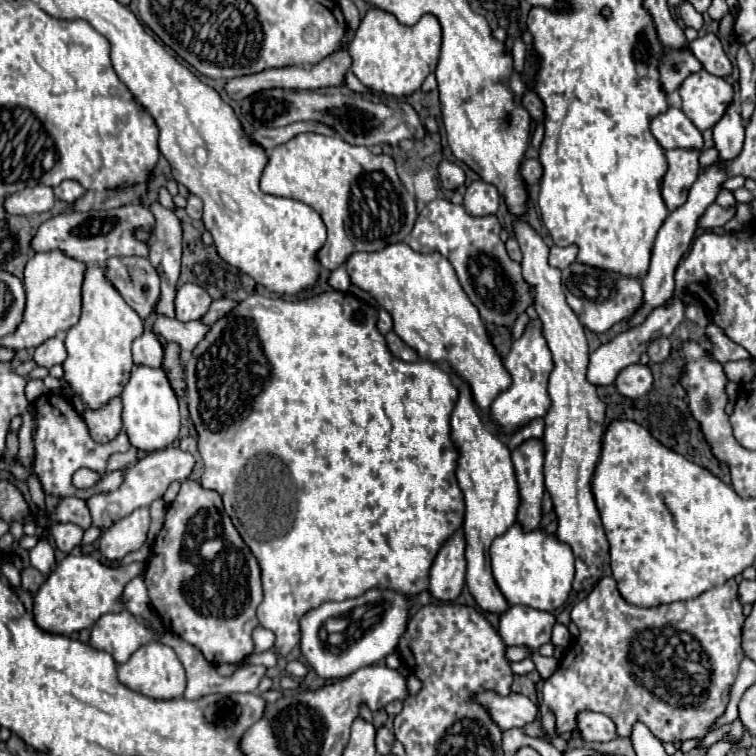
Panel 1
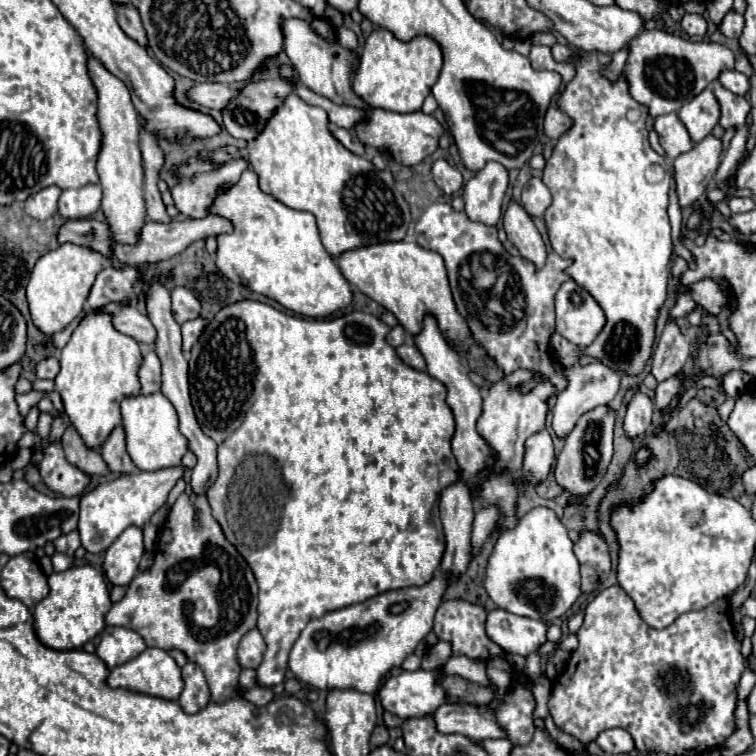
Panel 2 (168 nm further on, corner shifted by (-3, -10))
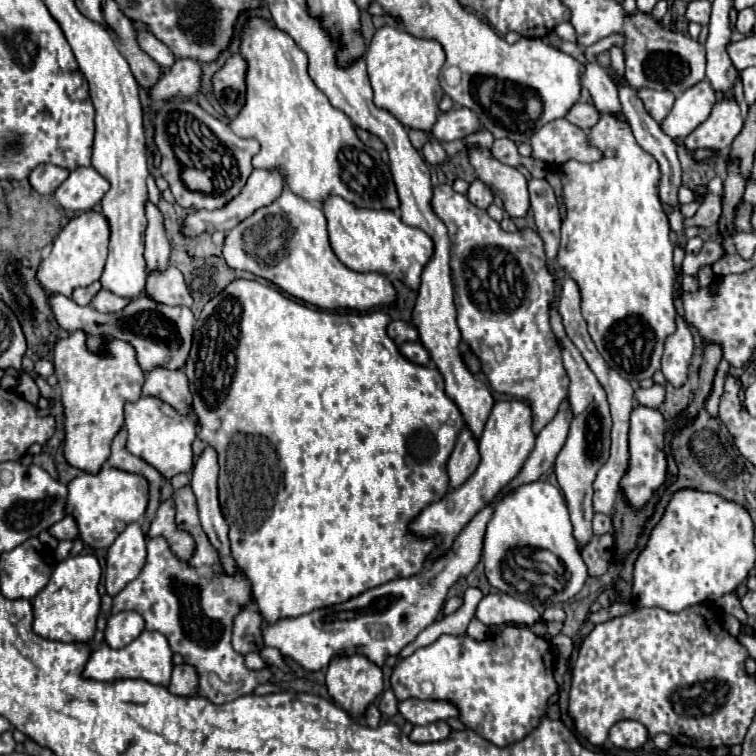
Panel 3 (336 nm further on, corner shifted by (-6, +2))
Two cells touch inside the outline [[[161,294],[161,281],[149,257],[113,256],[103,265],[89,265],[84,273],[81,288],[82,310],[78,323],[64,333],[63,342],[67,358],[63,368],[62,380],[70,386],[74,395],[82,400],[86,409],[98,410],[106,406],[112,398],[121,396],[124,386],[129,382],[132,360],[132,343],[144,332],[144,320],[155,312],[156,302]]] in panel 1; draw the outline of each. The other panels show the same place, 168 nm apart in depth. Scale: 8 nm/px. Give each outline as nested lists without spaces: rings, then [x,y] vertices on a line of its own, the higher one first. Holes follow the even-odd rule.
[[[113,256],[103,263],[103,277],[118,290],[127,306],[142,321],[155,312],[161,294],[161,281],[149,257]]]
[[[103,265],[87,267],[81,295],[80,319],[63,336],[67,358],[61,364],[61,378],[74,391],[74,395],[82,400],[86,409],[98,410],[112,398],[121,396],[124,386],[129,382],[131,370],[135,366],[132,343],[144,332],[144,322],[127,306],[118,290],[103,277]]]

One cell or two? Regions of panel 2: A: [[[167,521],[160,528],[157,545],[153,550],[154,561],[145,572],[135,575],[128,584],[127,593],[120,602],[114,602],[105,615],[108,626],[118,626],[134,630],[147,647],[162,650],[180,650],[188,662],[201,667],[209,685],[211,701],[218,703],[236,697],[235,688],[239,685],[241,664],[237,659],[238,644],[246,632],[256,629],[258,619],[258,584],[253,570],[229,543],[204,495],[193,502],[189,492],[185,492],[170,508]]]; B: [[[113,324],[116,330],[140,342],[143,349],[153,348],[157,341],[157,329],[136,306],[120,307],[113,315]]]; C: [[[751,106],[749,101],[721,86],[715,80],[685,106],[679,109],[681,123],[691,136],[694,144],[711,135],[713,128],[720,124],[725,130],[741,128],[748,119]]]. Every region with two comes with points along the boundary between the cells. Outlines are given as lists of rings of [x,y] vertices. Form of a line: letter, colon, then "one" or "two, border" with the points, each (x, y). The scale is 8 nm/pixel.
A: one
B: one
C: two, border (711, 87), (720, 107), (719, 123)

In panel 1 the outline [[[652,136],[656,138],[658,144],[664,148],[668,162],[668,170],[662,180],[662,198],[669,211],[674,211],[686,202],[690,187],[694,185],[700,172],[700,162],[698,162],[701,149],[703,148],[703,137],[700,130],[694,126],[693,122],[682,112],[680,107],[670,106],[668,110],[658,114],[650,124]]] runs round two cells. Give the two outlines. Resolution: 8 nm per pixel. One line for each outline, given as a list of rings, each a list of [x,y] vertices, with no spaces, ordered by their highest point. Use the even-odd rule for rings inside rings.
[[[670,106],[668,110],[658,114],[652,120],[650,130],[664,151],[674,148],[703,148],[702,133],[680,107]]]
[[[674,148],[665,151],[665,155],[668,170],[662,180],[662,198],[668,210],[674,211],[686,202],[690,187],[698,179],[701,150]]]

